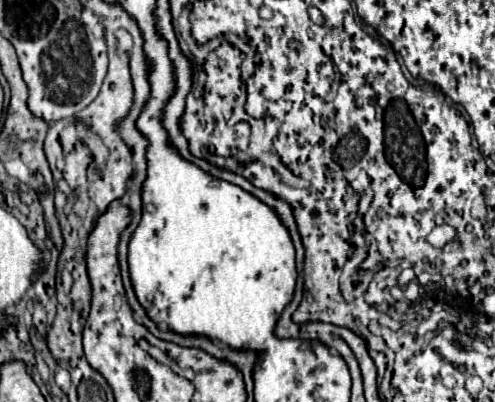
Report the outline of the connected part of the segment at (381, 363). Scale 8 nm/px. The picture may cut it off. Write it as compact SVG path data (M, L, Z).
M369 349L369 355L373 359L377 369L377 385L379 386L384 378L387 361L383 353Z

